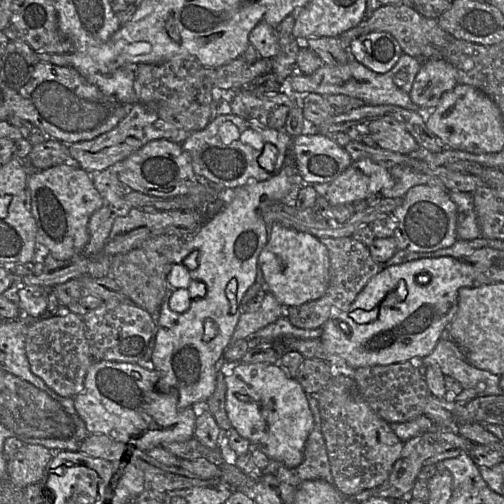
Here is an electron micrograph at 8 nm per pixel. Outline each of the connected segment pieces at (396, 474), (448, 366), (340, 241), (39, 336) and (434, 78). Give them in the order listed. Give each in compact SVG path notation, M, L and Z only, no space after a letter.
M454 429L424 433L404 442L400 457L395 462L388 479L379 487L365 490L359 494L346 496L345 498L358 503L371 498L382 497L392 500L406 499L421 470L429 465L439 463L445 459L452 459L462 453L467 453L472 447L472 443L457 434Z
M440 339L433 351L416 361L424 368L437 365L445 376L456 379L465 389L474 389L479 395L501 395L500 375L470 365L458 347L449 339Z
M321 237L319 239L329 251L329 286L326 293L319 299L299 306L284 304L281 306L282 315L287 317L294 326L303 329L322 327L332 315L347 311L367 283L383 268L382 264L373 259L368 246L353 237Z
M68 309L45 314L45 317L31 324L27 330L25 350L31 371L64 397L74 397L81 391L85 376L95 361L86 339L82 316Z
M445 59L423 60L409 97L421 109L434 109L442 95L458 84L454 66Z

